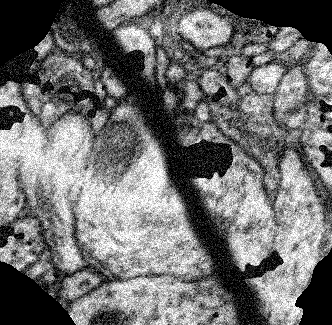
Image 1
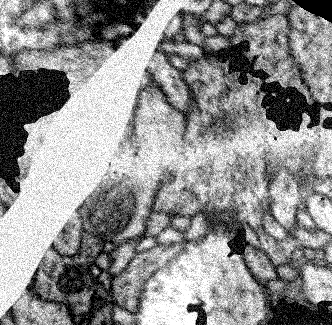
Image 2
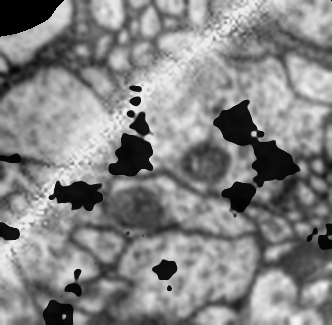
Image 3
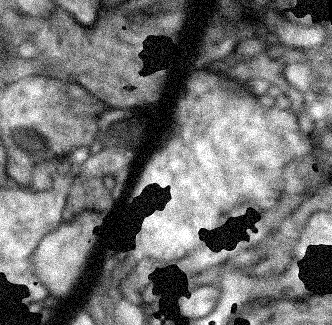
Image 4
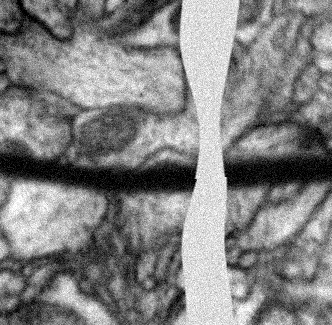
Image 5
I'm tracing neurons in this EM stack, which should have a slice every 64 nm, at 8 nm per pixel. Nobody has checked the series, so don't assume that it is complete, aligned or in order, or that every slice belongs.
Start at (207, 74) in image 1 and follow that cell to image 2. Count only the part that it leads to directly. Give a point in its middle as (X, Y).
(284, 192)

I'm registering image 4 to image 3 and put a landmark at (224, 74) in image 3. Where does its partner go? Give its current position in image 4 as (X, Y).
(208, 202)

